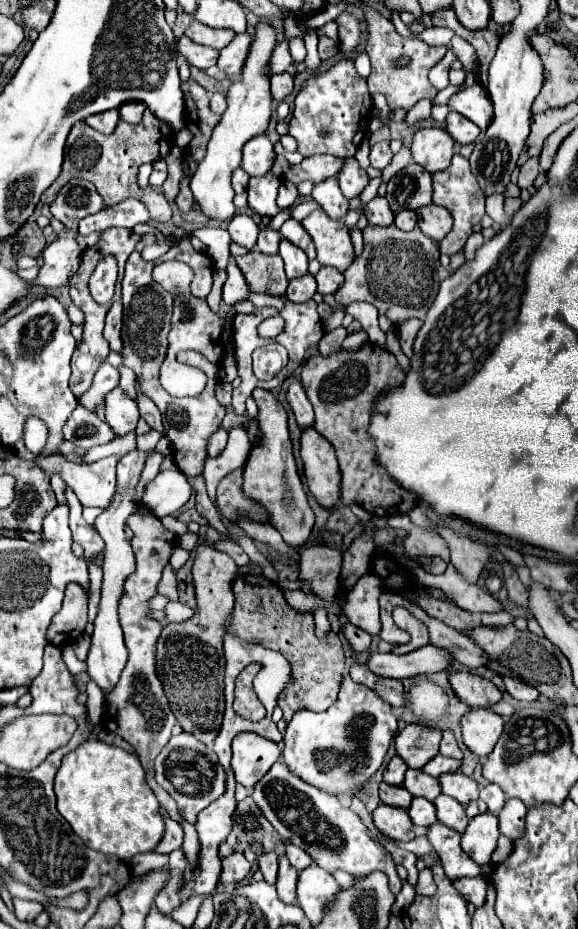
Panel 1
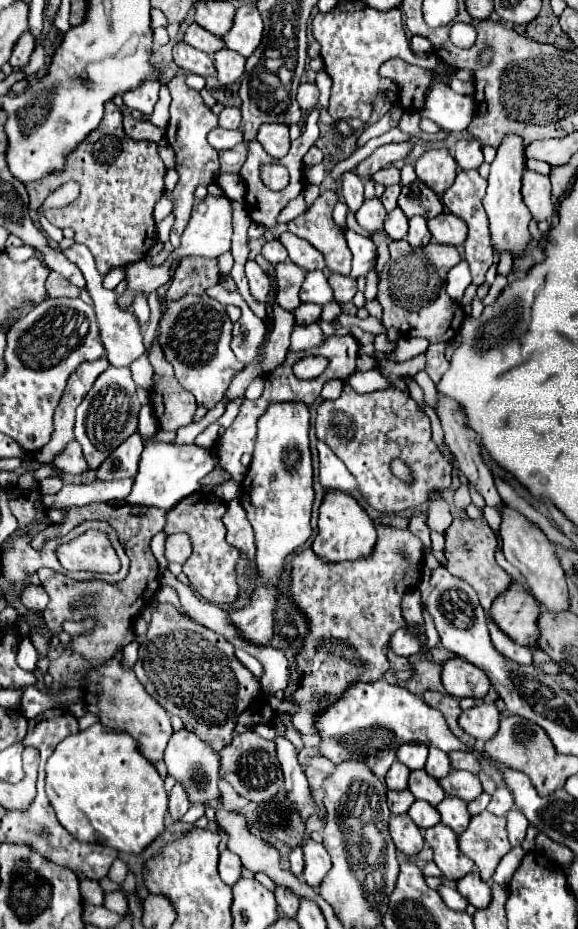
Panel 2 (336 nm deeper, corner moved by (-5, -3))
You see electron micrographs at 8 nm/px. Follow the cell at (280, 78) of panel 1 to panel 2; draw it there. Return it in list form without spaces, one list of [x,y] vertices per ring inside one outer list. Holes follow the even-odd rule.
[[[308,82],[300,84],[296,98],[298,98],[298,104],[302,110],[310,110],[318,104],[318,88],[314,84],[308,84]]]

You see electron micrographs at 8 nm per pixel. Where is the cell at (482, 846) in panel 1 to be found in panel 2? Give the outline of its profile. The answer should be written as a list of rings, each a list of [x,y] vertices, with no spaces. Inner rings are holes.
[[[482,812],[470,818],[466,832],[458,838],[460,852],[480,870],[482,880],[490,880],[502,856],[512,848],[506,838],[506,818]]]

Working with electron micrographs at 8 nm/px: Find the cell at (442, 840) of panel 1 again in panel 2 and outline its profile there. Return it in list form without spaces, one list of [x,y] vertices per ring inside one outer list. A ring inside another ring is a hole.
[[[440,822],[428,828],[424,838],[434,850],[434,862],[446,880],[460,880],[474,870],[474,862],[470,862],[470,858],[458,850],[458,836],[446,824]]]

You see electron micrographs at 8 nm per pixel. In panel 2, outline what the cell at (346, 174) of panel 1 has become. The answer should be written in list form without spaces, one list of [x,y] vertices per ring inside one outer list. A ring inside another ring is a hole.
[[[366,198],[364,204],[360,206],[360,210],[356,212],[356,220],[366,232],[380,230],[384,218],[386,218],[386,210],[384,210],[380,198]]]

